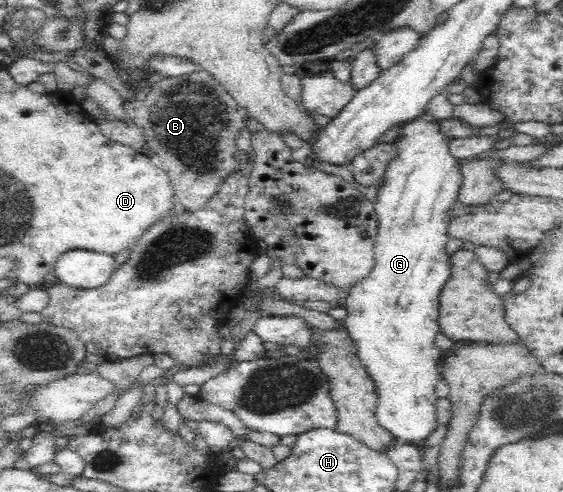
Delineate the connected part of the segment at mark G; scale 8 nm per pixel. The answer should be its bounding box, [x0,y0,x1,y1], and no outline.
[344,115,460,445]

